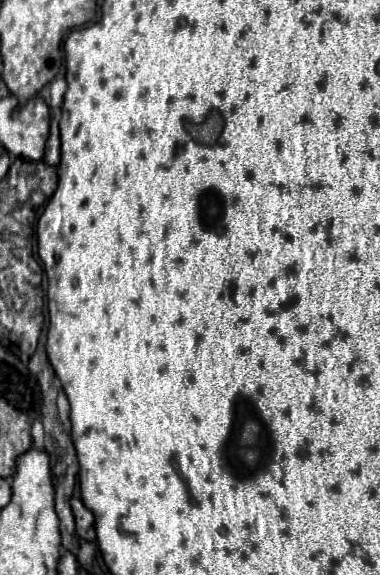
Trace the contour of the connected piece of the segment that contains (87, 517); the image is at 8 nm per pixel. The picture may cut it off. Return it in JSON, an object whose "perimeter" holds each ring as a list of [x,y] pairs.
{"perimeter":[[[71,498],[71,508],[75,514],[75,524],[77,524],[77,534],[85,540],[95,540],[95,518],[89,508],[79,498]]]}

